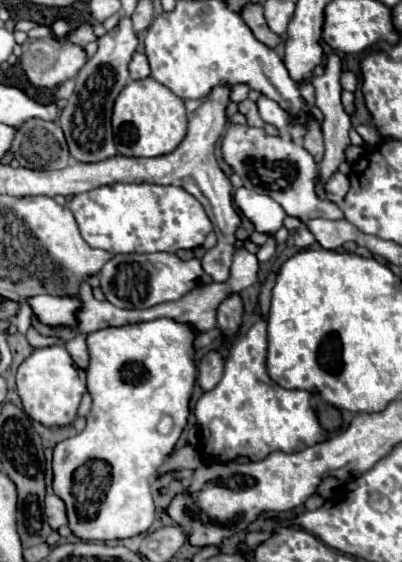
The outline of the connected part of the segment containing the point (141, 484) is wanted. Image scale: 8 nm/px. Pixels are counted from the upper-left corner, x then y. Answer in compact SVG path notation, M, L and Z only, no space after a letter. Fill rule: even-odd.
M169 318L129 324L121 328L105 328L87 336L87 348L91 354L87 390L93 398L93 408L87 416L87 426L83 432L59 442L53 450L53 492L67 506L67 526L69 530L89 542L125 540L139 536L149 530L155 520L155 506L149 490L149 482L163 466L165 458L171 454L175 442L179 440L187 418L189 418L189 398L195 384L197 366L193 362L193 338L195 332L189 324L179 324ZM137 364L141 370L127 378L127 366ZM169 418L171 428L163 430L161 422ZM89 460L103 460L103 466L83 466Z

